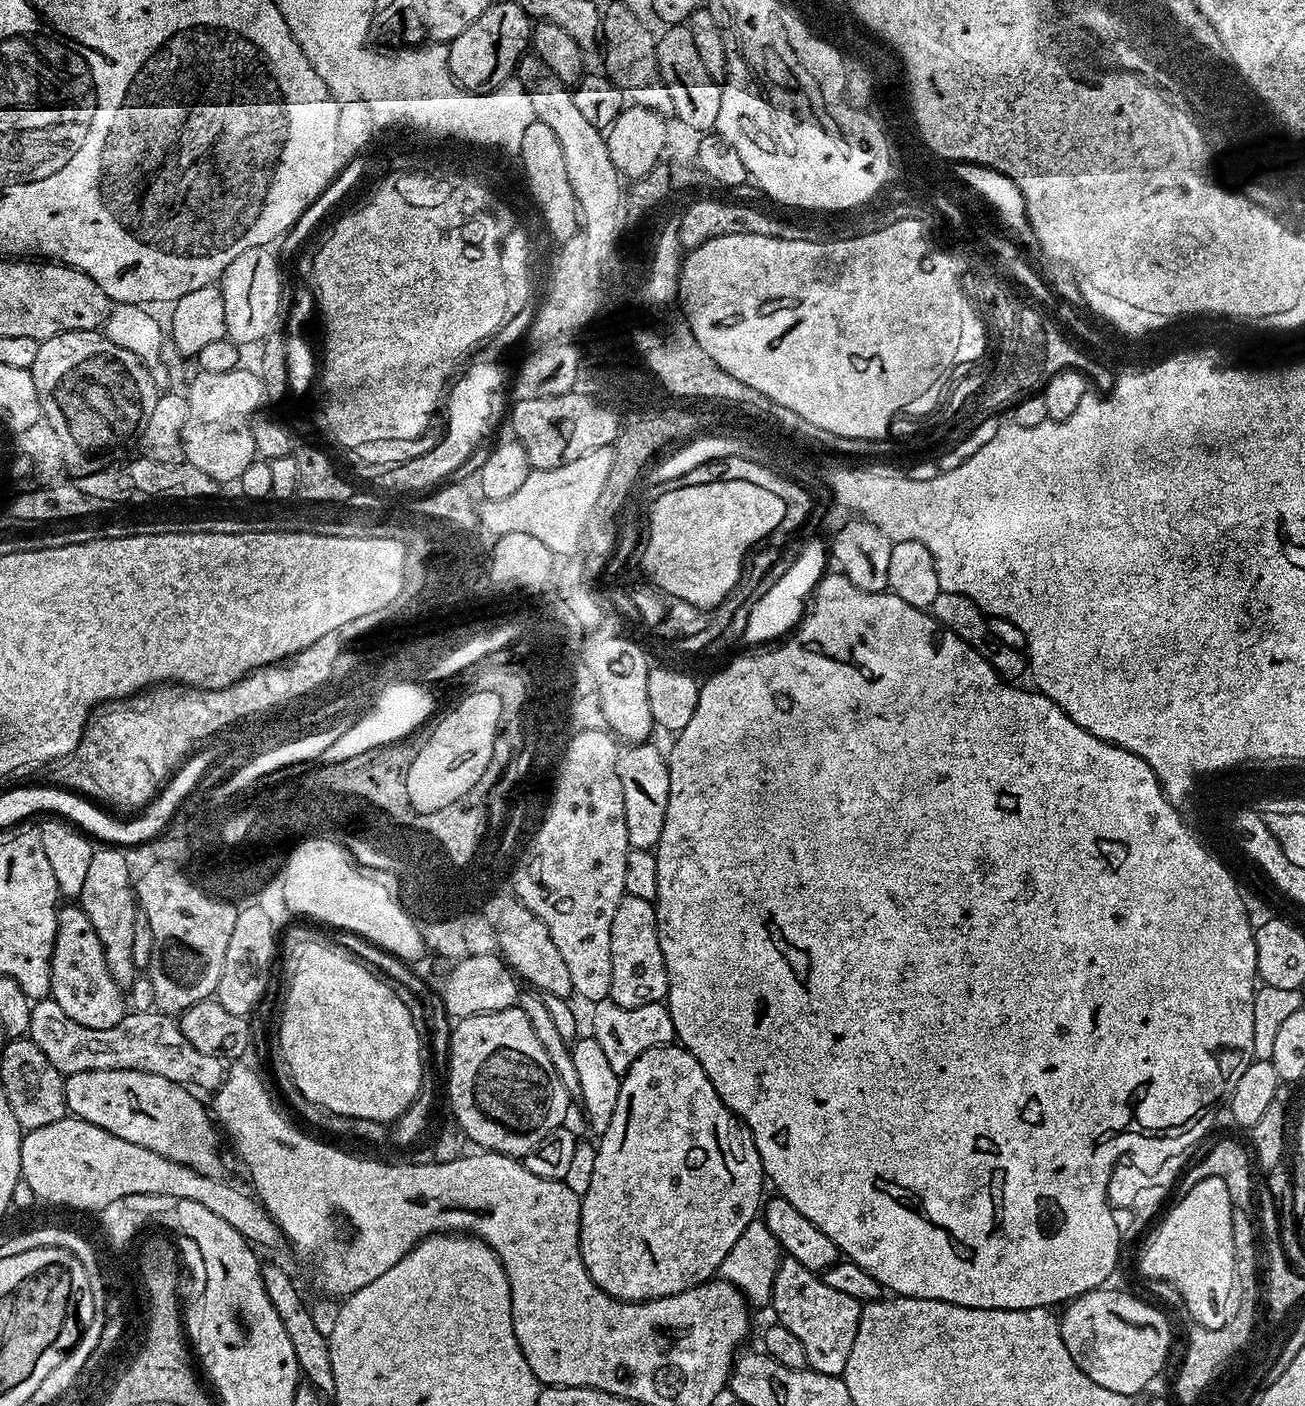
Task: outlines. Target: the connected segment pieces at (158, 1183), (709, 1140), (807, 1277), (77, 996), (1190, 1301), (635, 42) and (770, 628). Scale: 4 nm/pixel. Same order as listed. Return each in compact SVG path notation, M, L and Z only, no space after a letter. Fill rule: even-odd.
M65 1118L50 1122L50 1126L38 1126L38 1130L24 1132L20 1137L20 1175L40 1202L45 1200L48 1204L65 1204L68 1208L81 1208L84 1212L96 1214L110 1203L127 1201L132 1198L130 1196L165 1196L169 1202L189 1200L206 1206L206 1210L222 1218L222 1222L234 1226L234 1230L238 1230L238 1234L242 1234L242 1238L253 1246L261 1244L264 1248L276 1248L285 1243L284 1233L279 1226L247 1191L244 1193L217 1176L198 1174L180 1162L170 1162L170 1158L162 1158L162 1154L146 1150L146 1146L134 1146L134 1142L126 1142L126 1138L118 1138L85 1120Z
M676 1042L646 1050L646 1054L639 1056L630 1066L630 1070L621 1075L614 1115L610 1117L610 1126L606 1126L606 1130L599 1133L598 1140L600 1145L597 1146L596 1157L592 1160L592 1173L588 1176L588 1185L582 1188L580 1198L580 1257L586 1266L588 1277L607 1296L625 1302L657 1300L663 1296L685 1292L687 1288L707 1284L719 1273L723 1259L734 1246L734 1242L737 1242L742 1232L757 1219L762 1208L762 1197L765 1195L763 1192L764 1184L766 1188L766 1177L747 1126L724 1105L706 1070L702 1070L698 1058L694 1058L694 1054L690 1054Z
M784 1258L774 1274L771 1306L779 1324L786 1326L786 1330L792 1331L798 1342L802 1342L808 1367L813 1372L843 1377L846 1358L850 1358L850 1350L854 1347L854 1334L858 1334L861 1301L849 1298L839 1290L830 1290L824 1279L806 1270L802 1262Z
M76 902L65 904L68 905L65 908L63 905L56 913L56 933L50 962L50 999L62 1006L66 1018L74 1018L74 1022L90 1026L90 1030L110 1030L110 1026L118 1026L126 1015L125 989L110 974L102 944L98 942L84 909Z
M1205 1178L1189 1192L1179 1197L1181 1200L1164 1216L1164 1221L1153 1230L1140 1252L1140 1272L1152 1280L1169 1284L1180 1295L1184 1308L1189 1312L1191 1323L1204 1328L1226 1326L1230 1309L1234 1304L1236 1283L1236 1263L1234 1262L1234 1239L1231 1234L1232 1200L1221 1178Z
M620 4L605 7L602 12L602 40L604 44L604 68L607 79L617 88L624 91L625 97L632 104L652 110L657 115L668 118L672 116L674 101L670 98L670 90L666 90L666 82L658 66L656 53L657 37L652 36L649 25L639 20L631 7L623 8Z
M812 540L804 548L801 547L794 564L782 574L781 578L778 578L774 586L758 600L754 610L750 612L746 630L741 636L743 643L762 646L777 641L774 639L778 637L778 639L785 637L799 625L806 610L807 600L827 569L826 562L828 563L829 556L830 548L826 540Z

